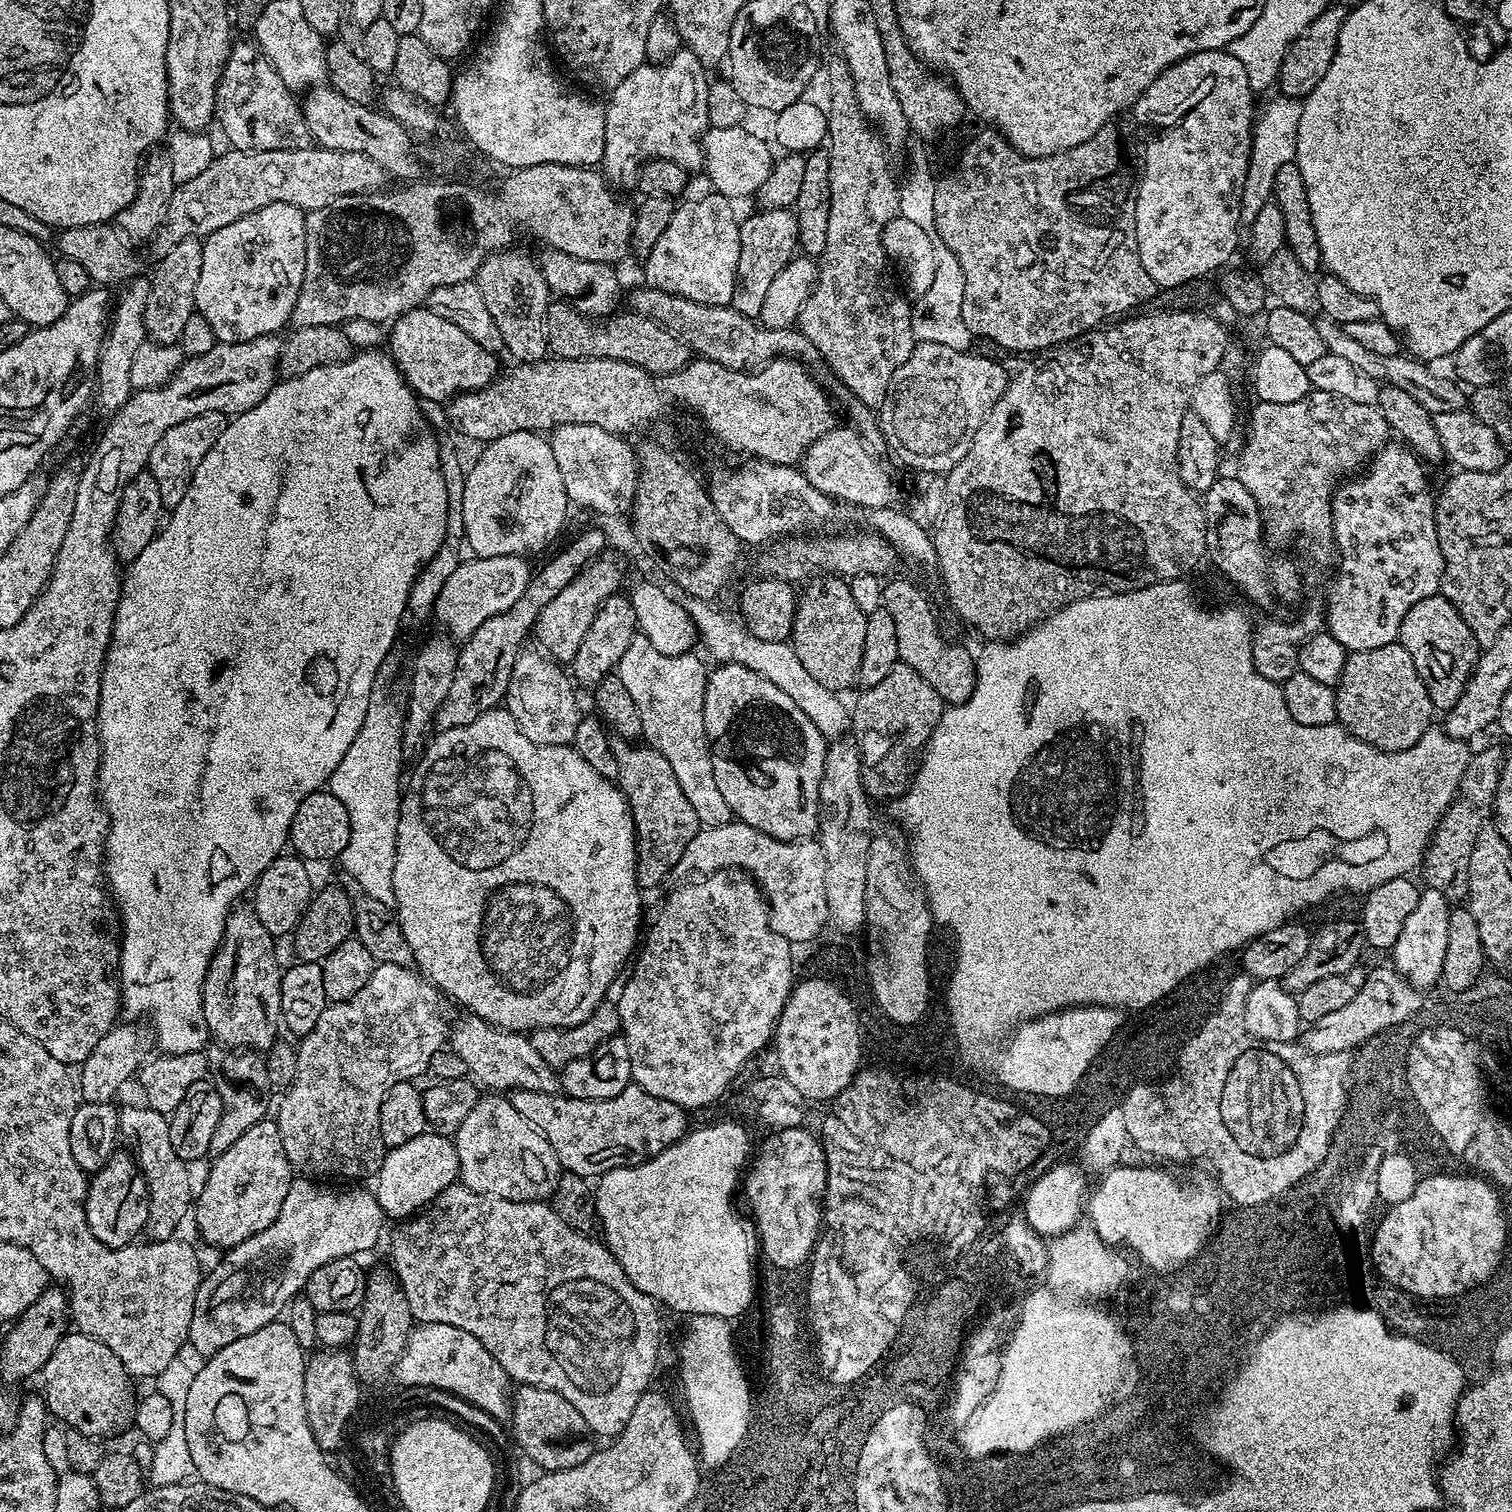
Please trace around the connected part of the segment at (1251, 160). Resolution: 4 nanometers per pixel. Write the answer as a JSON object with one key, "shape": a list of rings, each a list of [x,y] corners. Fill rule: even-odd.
{"shape":[[[1276,94],[1276,97],[1264,108],[1264,113],[1257,115],[1254,120],[1252,130],[1252,153],[1248,156],[1248,169],[1244,175],[1244,186],[1240,190],[1240,224],[1251,225],[1258,212],[1262,210],[1264,204],[1273,199],[1272,186],[1274,184],[1274,174],[1278,174],[1281,166],[1293,163],[1296,158],[1296,139],[1298,138],[1298,122],[1302,118],[1303,103],[1295,96],[1285,96]]]}

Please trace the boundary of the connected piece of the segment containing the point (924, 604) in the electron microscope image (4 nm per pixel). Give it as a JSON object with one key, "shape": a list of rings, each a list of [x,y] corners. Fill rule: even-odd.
{"shape":[[[892,580],[883,585],[882,606],[890,614],[890,618],[894,618],[899,663],[922,674],[922,678],[935,686],[938,694],[949,705],[966,703],[976,689],[976,660],[970,653],[936,640],[940,636],[940,630],[936,626],[936,616],[932,613],[932,604],[928,601],[927,594],[908,580]]]}

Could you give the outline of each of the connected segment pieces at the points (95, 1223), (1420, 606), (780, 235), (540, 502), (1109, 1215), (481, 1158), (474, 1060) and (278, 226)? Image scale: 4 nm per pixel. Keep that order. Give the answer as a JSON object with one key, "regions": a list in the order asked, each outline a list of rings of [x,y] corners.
{"regions":[[[[110,1158],[89,1179],[88,1196],[84,1200],[86,1222],[98,1238],[111,1248],[125,1248],[133,1243],[148,1220],[150,1206],[150,1185],[137,1161]]],[[[1442,595],[1422,598],[1414,602],[1410,610],[1406,610],[1398,643],[1414,661],[1414,670],[1418,670],[1418,678],[1422,678],[1426,686],[1426,694],[1430,694],[1433,709],[1452,709],[1475,671],[1476,661],[1482,651],[1481,645],[1476,642],[1476,636],[1466,626],[1462,614],[1458,614],[1454,605]]],[[[792,208],[756,210],[740,225],[740,257],[736,275],[736,297],[733,307],[742,315],[759,317],[766,293],[774,286],[774,278],[792,263],[798,252],[798,218]]],[[[535,432],[506,434],[491,441],[483,449],[474,470],[466,478],[465,510],[480,519],[484,532],[469,531],[466,537],[467,547],[473,548],[476,556],[522,556],[528,552],[540,552],[564,528],[564,519],[568,516],[570,501],[566,486],[563,484],[562,470],[559,469],[556,452],[543,435]]],[[[1110,1168],[1099,1177],[1100,1185],[1088,1200],[1088,1212],[1096,1223],[1092,1223],[1095,1234],[1108,1240],[1128,1240],[1128,1244],[1140,1248],[1141,1254],[1152,1260],[1176,1260],[1179,1256],[1188,1256],[1188,1252],[1213,1231],[1214,1207],[1221,1189],[1209,1176],[1176,1177],[1164,1168]]],[[[484,1094],[470,1110],[466,1122],[456,1131],[454,1143],[460,1163],[459,1183],[466,1185],[483,1196],[493,1196],[503,1200],[547,1201],[556,1195],[556,1183],[560,1180],[562,1169],[548,1139],[536,1128],[530,1118],[524,1118],[504,1094]]],[[[468,1014],[465,1017],[465,1020],[451,1025],[450,1048],[458,1054],[458,1058],[462,1058],[462,1062],[466,1062],[469,1073],[485,1089],[515,1090],[521,1088],[550,1093],[557,1091],[557,1073],[545,1062],[542,1054],[533,1046],[527,1035],[510,1032],[506,1028],[495,1028],[493,1024],[487,1024],[480,1016]]],[[[289,204],[262,206],[262,210],[254,210],[254,214],[246,214],[246,218],[230,222],[230,226],[222,226],[222,230],[203,241],[205,256],[197,284],[198,312],[212,325],[219,343],[233,344],[236,340],[270,336],[279,333],[279,328],[291,321],[306,274],[309,247],[305,213]]]]}

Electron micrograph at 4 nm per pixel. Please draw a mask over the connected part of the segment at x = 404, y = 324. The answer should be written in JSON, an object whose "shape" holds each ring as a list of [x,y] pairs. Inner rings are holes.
{"shape":[[[426,306],[412,308],[397,316],[390,328],[392,337],[387,345],[390,355],[417,397],[448,402],[461,392],[487,388],[498,375],[495,351],[484,348],[470,338],[462,326],[454,326],[454,322],[431,312]]]}

